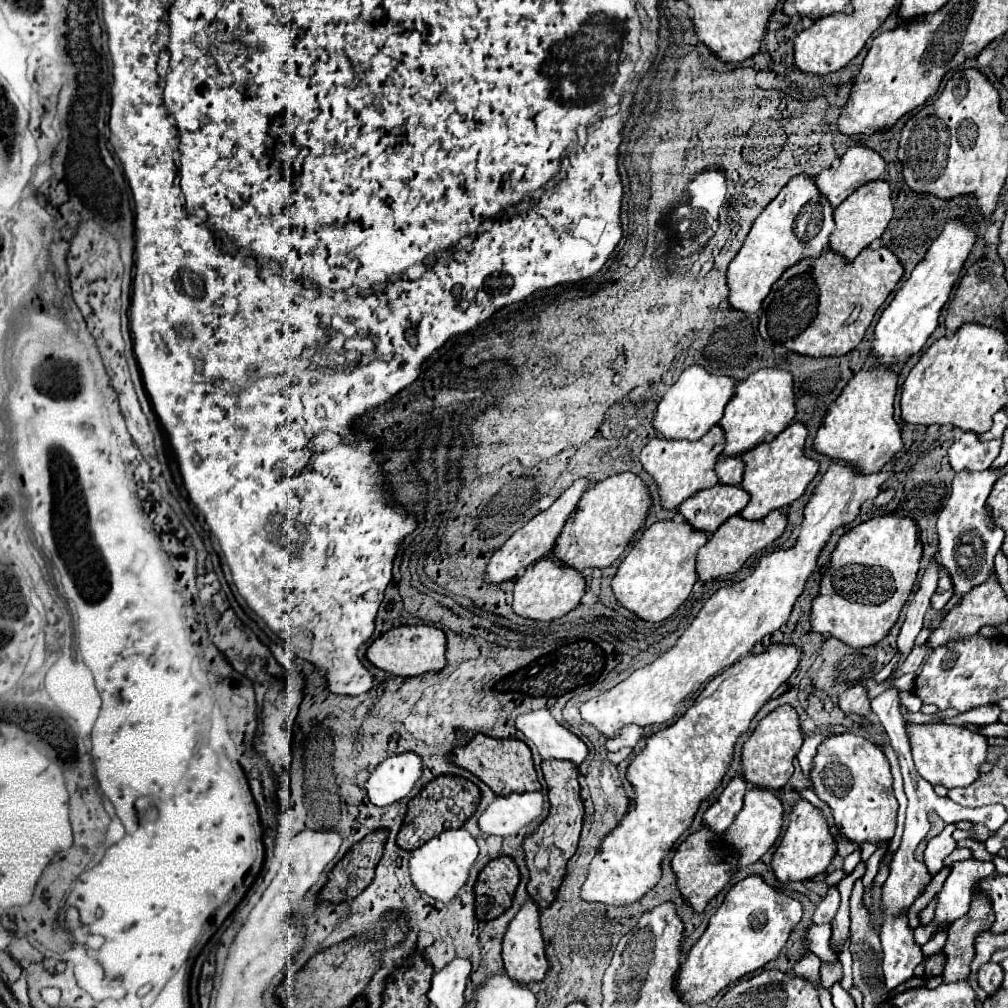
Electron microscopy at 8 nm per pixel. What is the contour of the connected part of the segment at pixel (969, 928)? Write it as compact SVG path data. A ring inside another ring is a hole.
M978 891L972 897L970 911L950 925L948 941L942 949L948 957L944 973L942 973L944 983L962 981L970 975L970 963L976 955L976 947L974 947L976 937L990 931L992 923L994 923L992 903L986 893Z

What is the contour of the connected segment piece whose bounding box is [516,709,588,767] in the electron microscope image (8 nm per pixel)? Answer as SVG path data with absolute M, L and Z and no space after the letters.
M548 709L520 715L516 727L536 745L542 759L562 759L580 767L588 755L586 743L562 727Z

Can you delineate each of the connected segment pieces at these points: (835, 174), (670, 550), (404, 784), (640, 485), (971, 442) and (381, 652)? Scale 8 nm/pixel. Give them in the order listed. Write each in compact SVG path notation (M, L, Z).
M854 145L840 157L840 165L836 169L830 167L818 175L816 185L822 189L822 195L830 199L832 207L836 207L854 189L878 179L884 169L886 161L876 151L864 145Z
M658 521L648 527L638 545L620 563L618 573L612 581L616 599L640 619L662 621L670 617L690 595L696 575L698 549L706 545L710 533L694 529L688 521Z
M400 753L382 761L366 781L368 799L378 805L390 805L410 793L422 775L422 757L416 753Z
M618 473L596 483L586 491L584 499L580 499L572 519L566 521L566 527L562 529L562 535L554 547L554 555L580 571L586 567L610 567L642 529L650 505L650 491L646 483L634 473Z
M966 431L954 445L948 449L950 465L954 471L970 469L970 471L984 471L992 465L992 461L1000 453L1002 439L982 441L976 433Z
M402 625L380 635L368 649L366 657L378 669L396 677L416 677L424 673L438 673L446 667L446 633L434 625Z

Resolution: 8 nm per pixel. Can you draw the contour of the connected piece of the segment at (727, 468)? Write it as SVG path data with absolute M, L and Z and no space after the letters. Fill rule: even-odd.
M740 455L720 457L716 463L716 471L718 471L720 483L738 485L738 483L742 483L742 477L744 477L744 461Z

